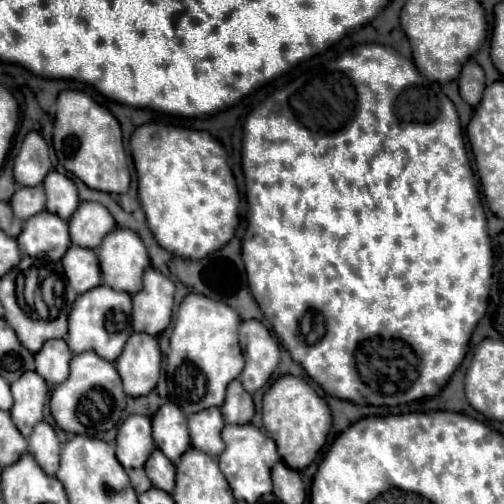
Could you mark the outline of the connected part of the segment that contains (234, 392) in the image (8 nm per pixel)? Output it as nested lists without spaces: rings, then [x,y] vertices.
[[[233,380],[227,386],[227,398],[221,406],[221,414],[227,424],[247,424],[253,418],[255,408],[253,408],[251,394],[245,392],[239,380]]]

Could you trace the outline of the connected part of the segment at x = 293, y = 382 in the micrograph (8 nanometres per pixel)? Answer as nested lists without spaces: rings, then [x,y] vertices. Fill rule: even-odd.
[[[279,376],[263,396],[263,426],[273,436],[279,456],[293,470],[309,466],[327,440],[331,428],[331,412],[323,398],[297,376]]]

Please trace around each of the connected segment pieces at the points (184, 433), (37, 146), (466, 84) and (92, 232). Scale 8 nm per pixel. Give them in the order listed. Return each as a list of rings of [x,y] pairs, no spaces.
[[[173,402],[163,404],[152,417],[152,436],[155,445],[171,462],[177,462],[189,450],[187,416]]]
[[[29,132],[15,158],[15,180],[21,186],[39,186],[51,170],[47,144],[39,132]]]
[[[475,60],[465,62],[465,66],[461,70],[461,76],[459,76],[459,94],[461,94],[461,98],[467,104],[477,106],[479,100],[481,100],[483,88],[485,88],[485,76],[483,76],[481,66]]]
[[[81,202],[69,220],[69,234],[75,246],[95,250],[103,236],[115,230],[115,220],[109,210],[99,202]]]

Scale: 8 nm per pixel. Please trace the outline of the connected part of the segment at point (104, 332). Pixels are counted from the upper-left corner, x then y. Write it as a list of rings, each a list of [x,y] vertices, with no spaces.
[[[97,286],[81,294],[75,300],[73,310],[69,314],[69,336],[67,336],[69,350],[73,354],[93,350],[101,354],[101,358],[105,360],[117,360],[129,334],[133,334],[129,310],[131,310],[131,296],[125,292],[117,292],[109,286]]]

